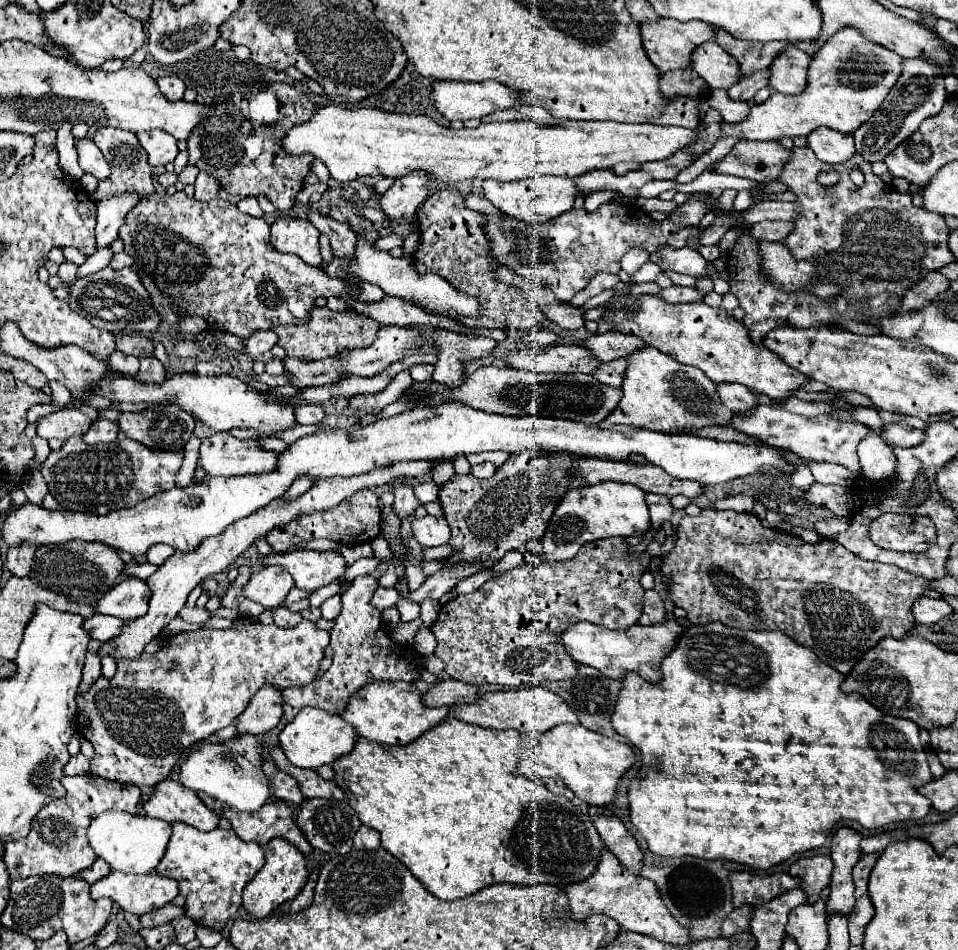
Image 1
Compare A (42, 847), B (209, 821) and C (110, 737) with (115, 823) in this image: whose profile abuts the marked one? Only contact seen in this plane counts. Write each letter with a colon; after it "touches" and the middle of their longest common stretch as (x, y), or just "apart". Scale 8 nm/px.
A: touches (99, 815)
B: touches (158, 818)
C: apart

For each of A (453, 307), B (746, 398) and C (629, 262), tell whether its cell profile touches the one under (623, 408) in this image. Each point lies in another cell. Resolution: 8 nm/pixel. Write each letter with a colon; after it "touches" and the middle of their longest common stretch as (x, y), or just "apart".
A: apart
B: touches (721, 400)
C: apart

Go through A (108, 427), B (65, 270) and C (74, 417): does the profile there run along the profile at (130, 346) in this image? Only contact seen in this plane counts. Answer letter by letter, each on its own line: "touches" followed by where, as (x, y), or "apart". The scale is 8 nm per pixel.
A: apart
B: apart
C: apart

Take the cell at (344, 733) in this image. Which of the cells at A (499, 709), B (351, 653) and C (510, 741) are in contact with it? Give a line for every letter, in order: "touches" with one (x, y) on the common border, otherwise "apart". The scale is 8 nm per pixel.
A: apart
B: touches (314, 707)
C: touches (346, 753)

